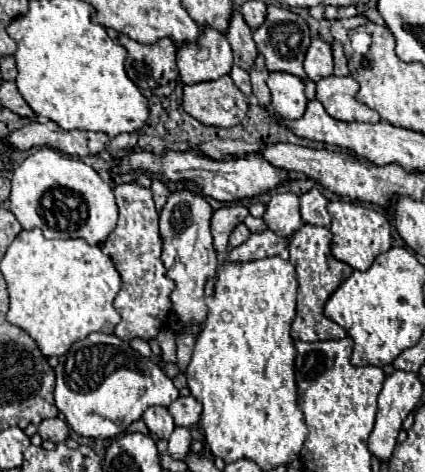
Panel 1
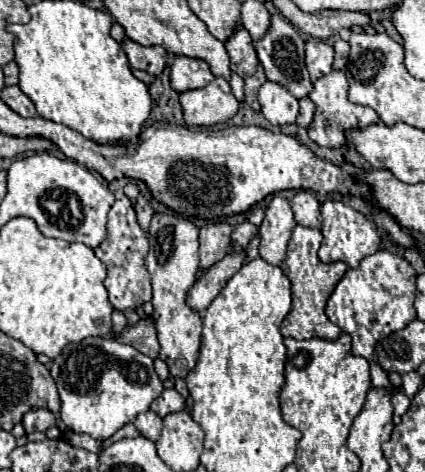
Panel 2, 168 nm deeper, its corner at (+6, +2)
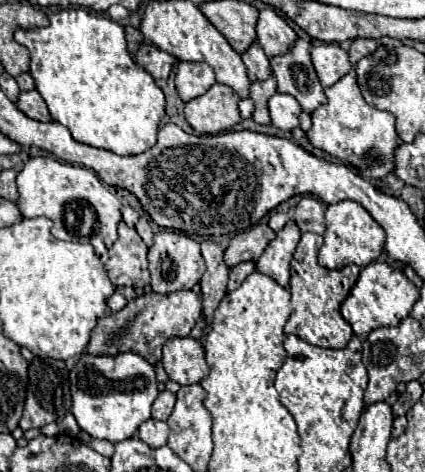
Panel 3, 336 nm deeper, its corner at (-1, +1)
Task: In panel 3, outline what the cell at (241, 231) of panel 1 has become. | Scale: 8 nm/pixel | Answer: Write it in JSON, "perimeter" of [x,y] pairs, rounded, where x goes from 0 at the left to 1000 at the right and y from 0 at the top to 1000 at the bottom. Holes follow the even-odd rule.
{"perimeter":[[[609,470],[586,487],[548,500],[544,517],[529,530],[534,564],[548,568],[553,559],[576,551],[605,551],[642,504],[647,504],[647,492],[628,479],[628,470]]]}

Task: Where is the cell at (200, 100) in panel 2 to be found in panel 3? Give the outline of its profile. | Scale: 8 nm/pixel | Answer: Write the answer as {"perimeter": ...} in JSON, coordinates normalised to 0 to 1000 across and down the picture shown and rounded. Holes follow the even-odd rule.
{"perimeter":[[[501,178],[478,203],[454,208],[435,220],[435,250],[454,267],[459,280],[468,284],[515,284],[525,275],[539,275],[558,258],[567,258],[567,242],[558,229],[562,203],[529,178]]]}

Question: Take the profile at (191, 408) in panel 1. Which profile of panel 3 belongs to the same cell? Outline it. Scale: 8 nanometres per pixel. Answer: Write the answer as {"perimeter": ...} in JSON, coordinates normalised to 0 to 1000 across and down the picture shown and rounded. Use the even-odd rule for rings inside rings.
{"perimeter":[[[384,826],[374,839],[369,839],[369,847],[360,852],[360,886],[369,886],[369,890],[393,890],[398,881],[402,881],[402,873],[407,873],[407,864],[412,864],[412,835],[407,831],[398,831],[398,826]]]}

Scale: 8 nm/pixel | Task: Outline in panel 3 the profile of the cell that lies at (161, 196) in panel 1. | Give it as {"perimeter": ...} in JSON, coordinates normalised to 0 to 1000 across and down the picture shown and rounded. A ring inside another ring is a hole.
{"perimeter":[[[327,462],[327,470],[318,475],[318,483],[322,483],[327,500],[336,504],[336,513],[341,513],[346,521],[355,521],[355,508],[360,508],[360,487],[355,487],[351,466],[346,466],[346,462]]]}

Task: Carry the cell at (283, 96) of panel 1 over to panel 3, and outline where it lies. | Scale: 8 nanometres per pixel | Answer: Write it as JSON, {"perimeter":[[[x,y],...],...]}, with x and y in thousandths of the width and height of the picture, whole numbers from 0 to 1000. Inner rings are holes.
{"perimeter":[[[647,195],[633,208],[633,237],[638,237],[638,263],[661,275],[689,275],[704,267],[708,225],[685,199]]]}

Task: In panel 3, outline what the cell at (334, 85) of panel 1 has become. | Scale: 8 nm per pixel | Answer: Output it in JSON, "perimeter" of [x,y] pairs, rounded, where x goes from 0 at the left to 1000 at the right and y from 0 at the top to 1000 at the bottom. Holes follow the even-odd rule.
{"perimeter":[[[812,157],[784,182],[765,186],[769,216],[732,237],[736,267],[722,280],[732,305],[812,347],[831,347],[854,377],[906,377],[925,364],[925,318],[939,305],[929,280],[929,246],[920,237],[868,225],[840,182],[831,157]]]}

